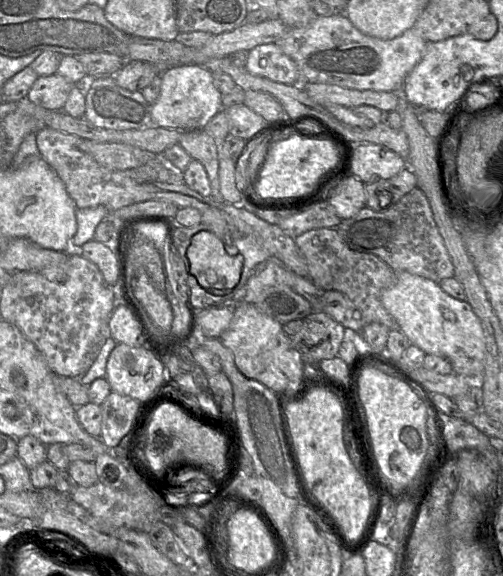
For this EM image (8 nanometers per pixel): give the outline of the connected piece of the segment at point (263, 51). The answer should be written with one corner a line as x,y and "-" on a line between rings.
275,43
259,45
248,51
245,69
273,82
287,85
300,83
296,64

